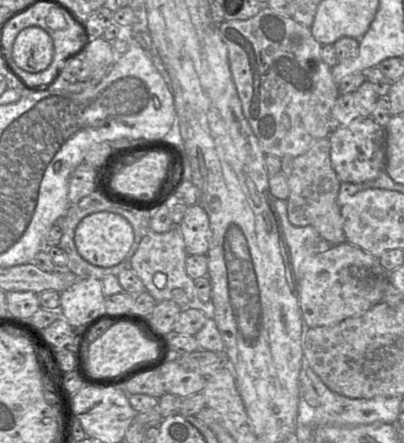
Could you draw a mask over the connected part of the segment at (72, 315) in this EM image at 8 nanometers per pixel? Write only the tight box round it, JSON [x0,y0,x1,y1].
[59,278,106,337]

